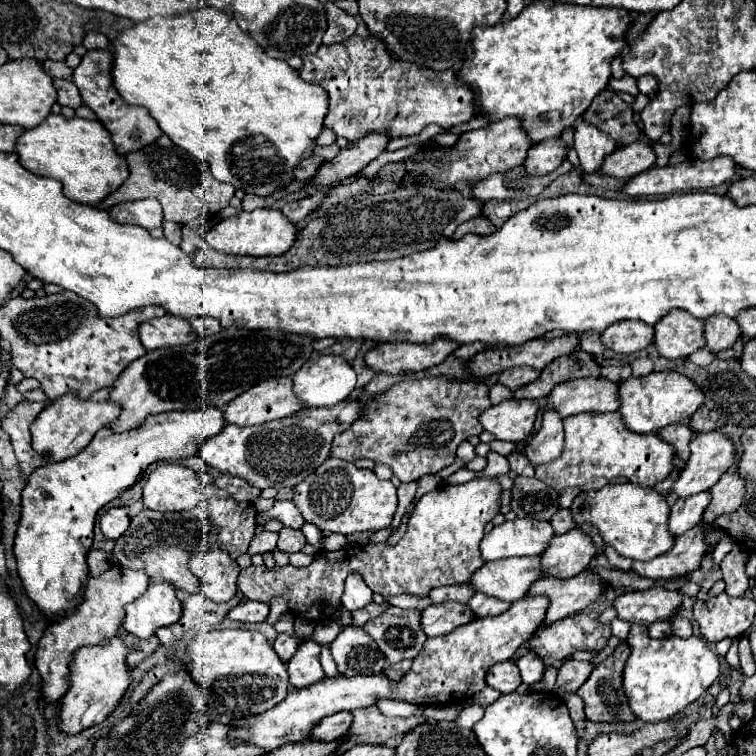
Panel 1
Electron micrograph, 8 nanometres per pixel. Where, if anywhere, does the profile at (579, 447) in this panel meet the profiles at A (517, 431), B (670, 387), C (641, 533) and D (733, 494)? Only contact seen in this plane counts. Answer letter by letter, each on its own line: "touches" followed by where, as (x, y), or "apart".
A: apart
B: touches (629, 429)
C: touches (639, 485)
D: apart

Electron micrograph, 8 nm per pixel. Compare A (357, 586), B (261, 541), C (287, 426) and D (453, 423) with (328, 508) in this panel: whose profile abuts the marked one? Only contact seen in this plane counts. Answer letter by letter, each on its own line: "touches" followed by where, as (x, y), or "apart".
A: apart
B: apart
C: touches (311, 472)
D: touches (341, 458)

